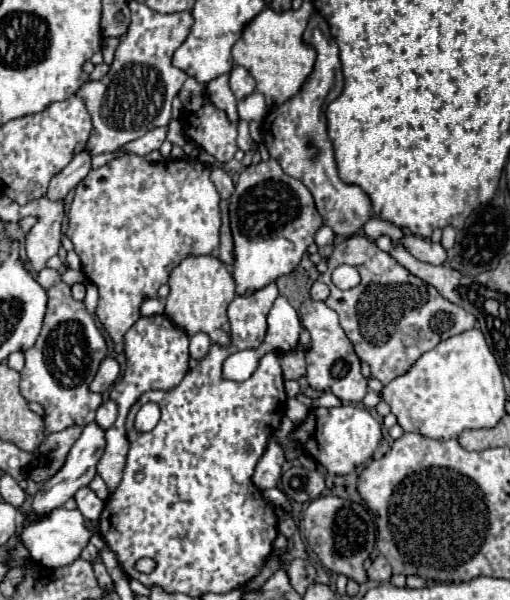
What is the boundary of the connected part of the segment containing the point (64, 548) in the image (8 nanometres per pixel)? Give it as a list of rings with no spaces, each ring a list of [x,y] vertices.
[[[58,508],[54,512],[50,512],[46,518],[38,518],[30,524],[26,524],[26,528],[22,530],[22,542],[26,544],[26,548],[30,550],[32,560],[38,566],[44,568],[62,568],[72,564],[74,560],[80,558],[82,550],[86,548],[88,540],[98,534],[98,520],[94,520],[94,530],[86,528],[84,524],[84,516],[80,514],[80,510],[66,510],[66,508]]]

